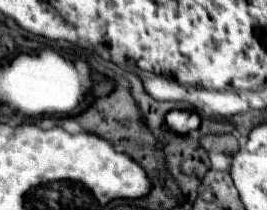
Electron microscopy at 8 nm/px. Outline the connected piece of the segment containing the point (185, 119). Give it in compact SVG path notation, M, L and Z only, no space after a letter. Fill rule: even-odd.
M184 109L184 111L170 111L168 115L166 115L166 125L170 127L170 129L174 129L176 133L180 133L180 135L184 135L184 133L188 133L188 131L192 131L192 129L198 129L200 127L200 115L198 113L194 113L194 111L190 111L190 109Z

